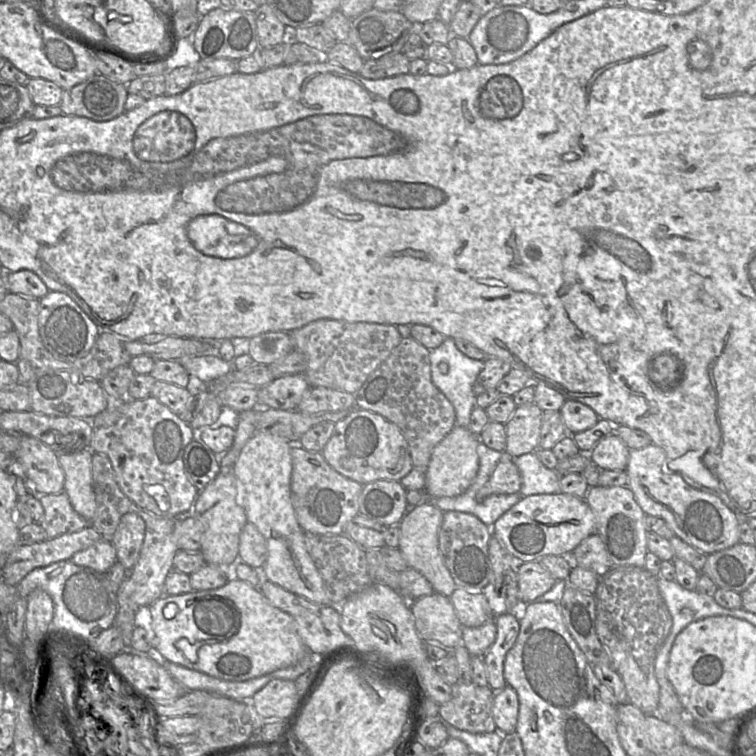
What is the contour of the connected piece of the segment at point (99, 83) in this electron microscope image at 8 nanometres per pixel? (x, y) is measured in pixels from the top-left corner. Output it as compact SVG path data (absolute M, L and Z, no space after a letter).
M95 74L71 89L63 90L59 106L64 115L108 121L125 111L128 94L127 85Z

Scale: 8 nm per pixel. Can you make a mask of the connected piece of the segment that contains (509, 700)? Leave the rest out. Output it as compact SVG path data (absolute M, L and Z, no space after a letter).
M509 685L494 693L492 714L497 730L502 734L515 732L519 713L517 692Z

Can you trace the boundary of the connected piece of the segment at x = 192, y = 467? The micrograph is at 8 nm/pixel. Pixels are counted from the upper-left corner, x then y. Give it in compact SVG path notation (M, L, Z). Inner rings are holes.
M193 429L193 440L183 455L184 469L188 479L202 492L223 469L220 456L215 454L201 440L201 430Z

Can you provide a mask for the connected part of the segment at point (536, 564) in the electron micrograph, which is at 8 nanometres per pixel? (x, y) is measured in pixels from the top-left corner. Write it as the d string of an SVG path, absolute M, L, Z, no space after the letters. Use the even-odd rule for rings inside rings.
M540 561L524 562L517 570L519 600L535 602L557 582Z

